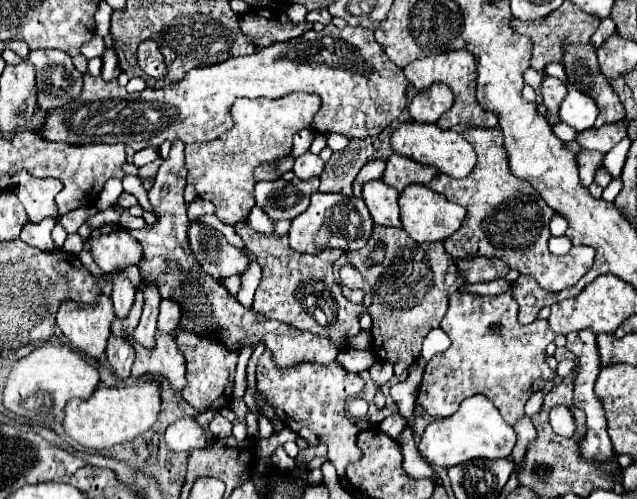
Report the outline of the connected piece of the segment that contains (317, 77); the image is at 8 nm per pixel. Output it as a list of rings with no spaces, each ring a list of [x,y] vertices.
[[[335,24],[325,26],[321,32],[309,30],[307,34],[277,42],[267,48],[257,50],[251,56],[235,56],[225,62],[193,68],[185,74],[183,82],[165,86],[165,88],[147,88],[137,94],[129,94],[117,80],[105,82],[101,76],[83,76],[83,92],[77,100],[67,102],[61,108],[53,108],[39,126],[41,136],[51,142],[67,142],[67,144],[115,144],[123,142],[133,150],[143,150],[147,146],[159,148],[165,140],[175,142],[183,140],[185,144],[207,142],[219,138],[227,130],[231,130],[231,106],[237,98],[281,98],[292,92],[315,92],[321,96],[321,108],[313,116],[311,128],[315,132],[327,134],[337,132],[347,138],[367,138],[381,134],[407,106],[407,86],[409,80],[403,76],[403,70],[397,68],[385,54],[383,46],[375,40],[371,30],[363,28],[343,28],[339,30]]]

